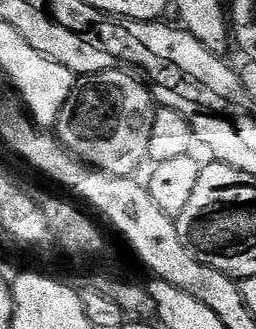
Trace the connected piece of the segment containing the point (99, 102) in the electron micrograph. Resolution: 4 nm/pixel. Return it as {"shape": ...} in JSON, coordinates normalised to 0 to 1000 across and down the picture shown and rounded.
{"shape":[[[434,210],[395,222],[352,222],[316,231],[285,255],[281,286],[258,301],[219,365],[211,410],[309,489],[355,502],[363,514],[395,514],[438,538],[508,538],[535,523],[527,514],[559,489],[582,486],[586,398],[602,398],[613,328],[594,280],[543,234]]]}

